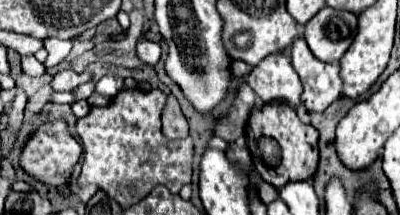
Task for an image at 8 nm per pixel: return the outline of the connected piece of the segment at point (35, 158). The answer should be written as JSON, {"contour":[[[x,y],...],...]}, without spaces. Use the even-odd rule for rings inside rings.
{"contour":[[[53,122],[53,124],[43,124],[35,136],[25,144],[25,150],[21,154],[21,168],[29,174],[33,174],[37,180],[49,184],[49,186],[57,186],[61,188],[63,184],[67,184],[67,178],[73,170],[73,166],[77,164],[79,156],[81,156],[81,144],[69,134],[65,122]]]}

